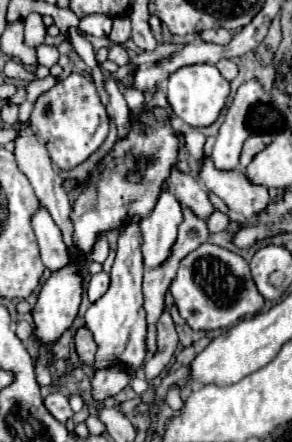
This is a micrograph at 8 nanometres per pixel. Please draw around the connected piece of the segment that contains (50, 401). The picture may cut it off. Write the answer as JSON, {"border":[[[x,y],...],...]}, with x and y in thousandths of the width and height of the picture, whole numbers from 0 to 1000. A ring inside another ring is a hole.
{"border":[[[178,887],[178,891],[164,891],[158,900],[151,900],[151,919],[158,919],[158,928],[199,950],[199,955],[226,955],[233,946],[247,946],[247,923],[240,923],[240,914],[233,914],[233,900],[226,896],[212,896],[212,891],[199,891],[199,887]]]}

